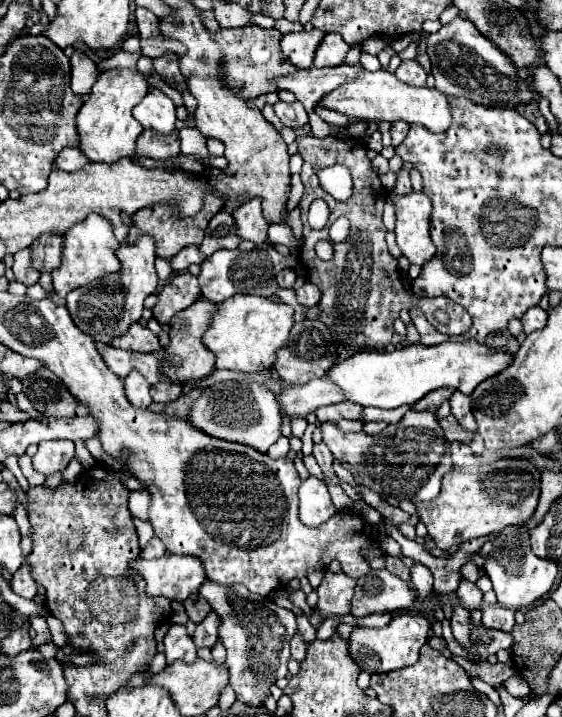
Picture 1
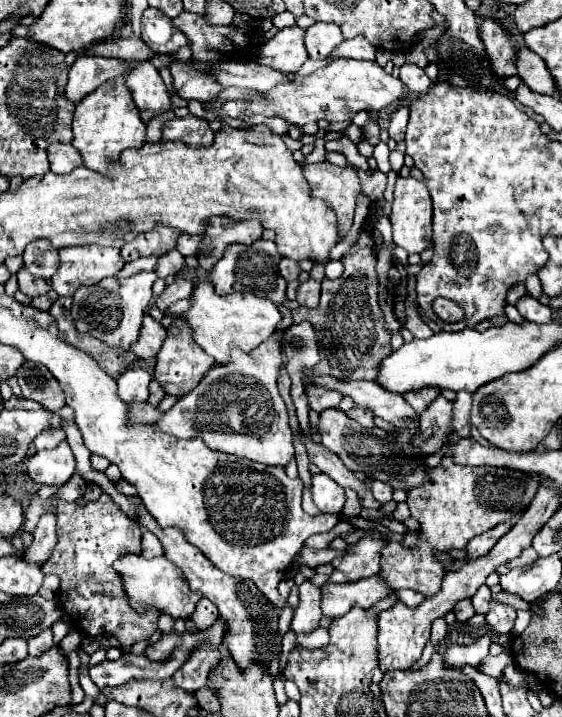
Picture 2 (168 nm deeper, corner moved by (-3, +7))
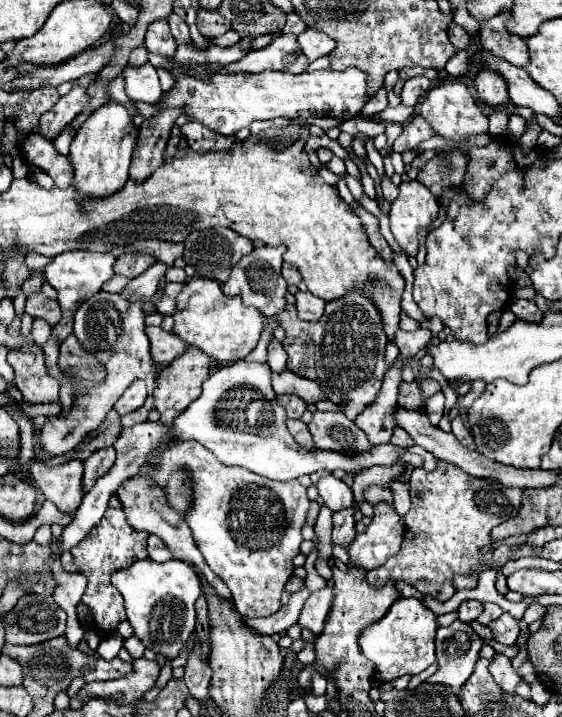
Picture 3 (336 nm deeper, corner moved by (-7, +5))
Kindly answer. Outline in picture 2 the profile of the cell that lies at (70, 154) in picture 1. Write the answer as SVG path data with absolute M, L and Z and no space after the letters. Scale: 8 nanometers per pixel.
M65 143L47 145L47 159L49 159L49 169L59 175L71 173L75 167L83 163L79 151L73 145L65 145Z

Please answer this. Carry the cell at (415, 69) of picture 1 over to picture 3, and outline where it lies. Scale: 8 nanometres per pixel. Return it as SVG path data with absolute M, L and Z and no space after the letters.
M411 77L405 81L403 91L401 91L401 101L403 105L417 105L419 97L427 93L431 87L431 81L427 77Z

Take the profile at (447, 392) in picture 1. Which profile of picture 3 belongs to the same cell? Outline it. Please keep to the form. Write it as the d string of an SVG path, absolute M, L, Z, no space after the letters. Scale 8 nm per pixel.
M417 381L413 383L401 383L399 387L399 405L407 407L407 409L419 409L423 399L423 391L419 387Z

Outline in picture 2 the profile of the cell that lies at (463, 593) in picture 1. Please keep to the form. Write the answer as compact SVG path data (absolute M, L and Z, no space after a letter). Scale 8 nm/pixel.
M487 585L479 587L479 589L477 589L477 593L471 597L471 601L473 601L473 607L475 607L475 611L477 611L477 613L481 613L481 615L485 615L485 613L489 611L491 589L489 589Z

